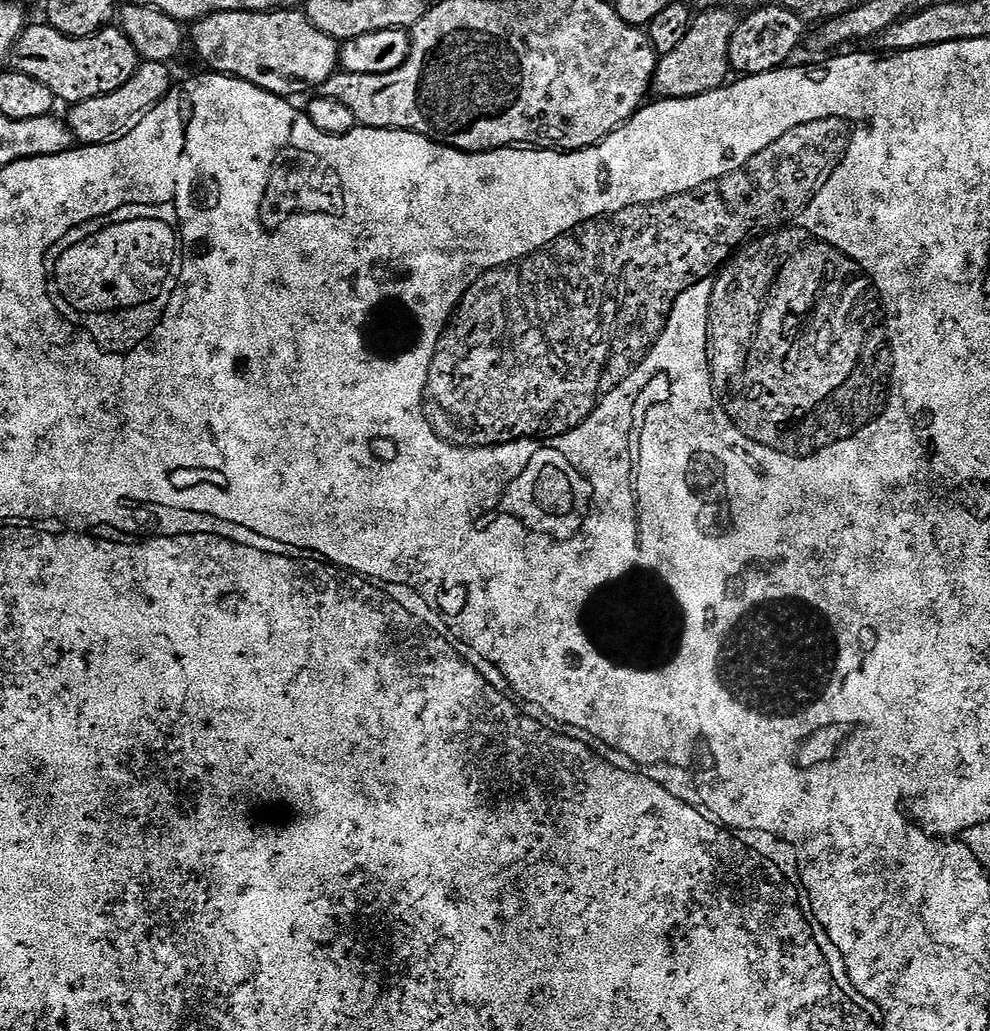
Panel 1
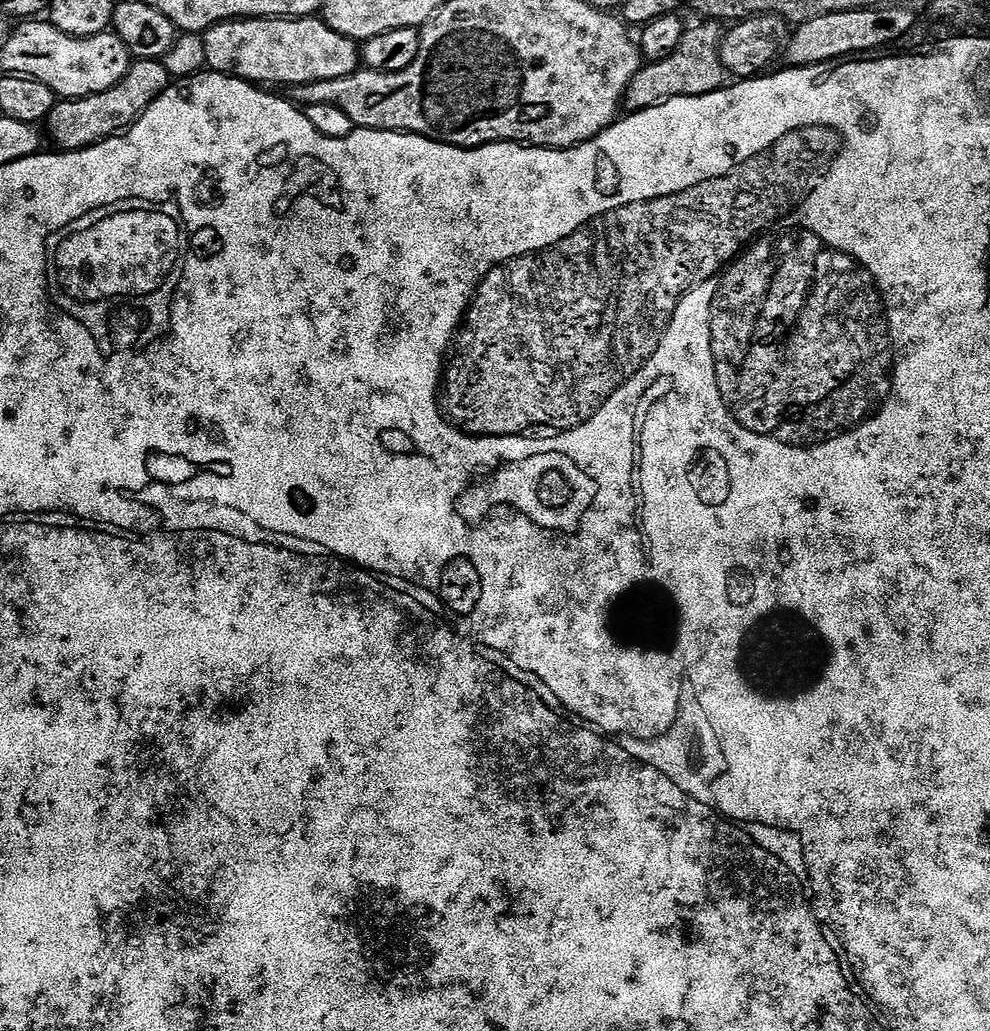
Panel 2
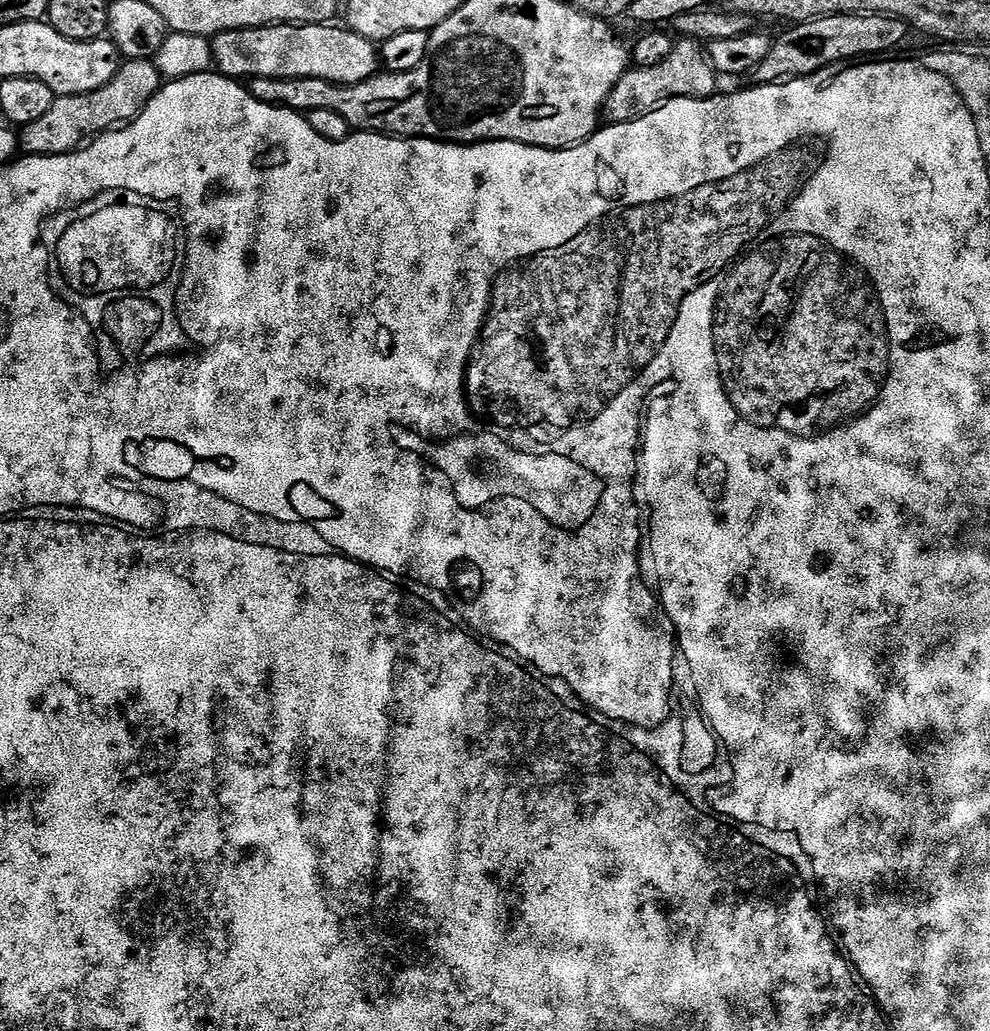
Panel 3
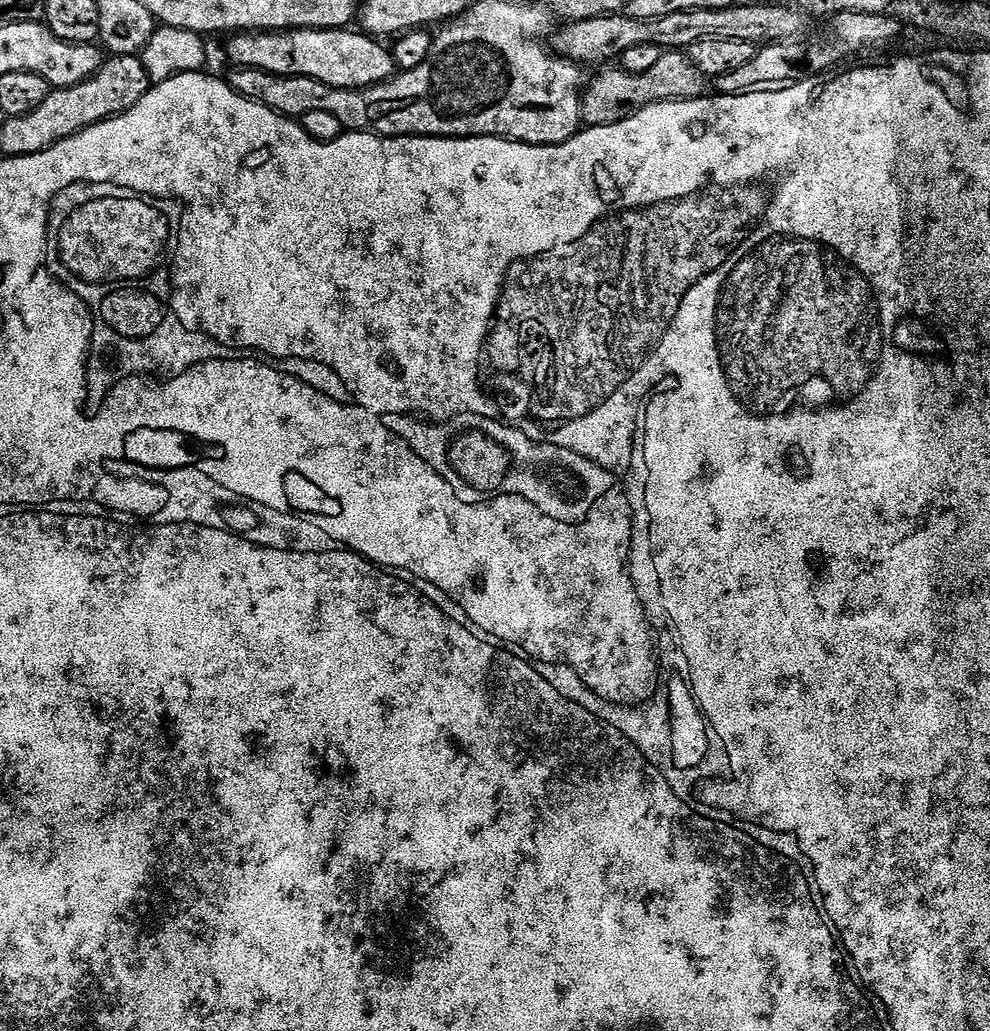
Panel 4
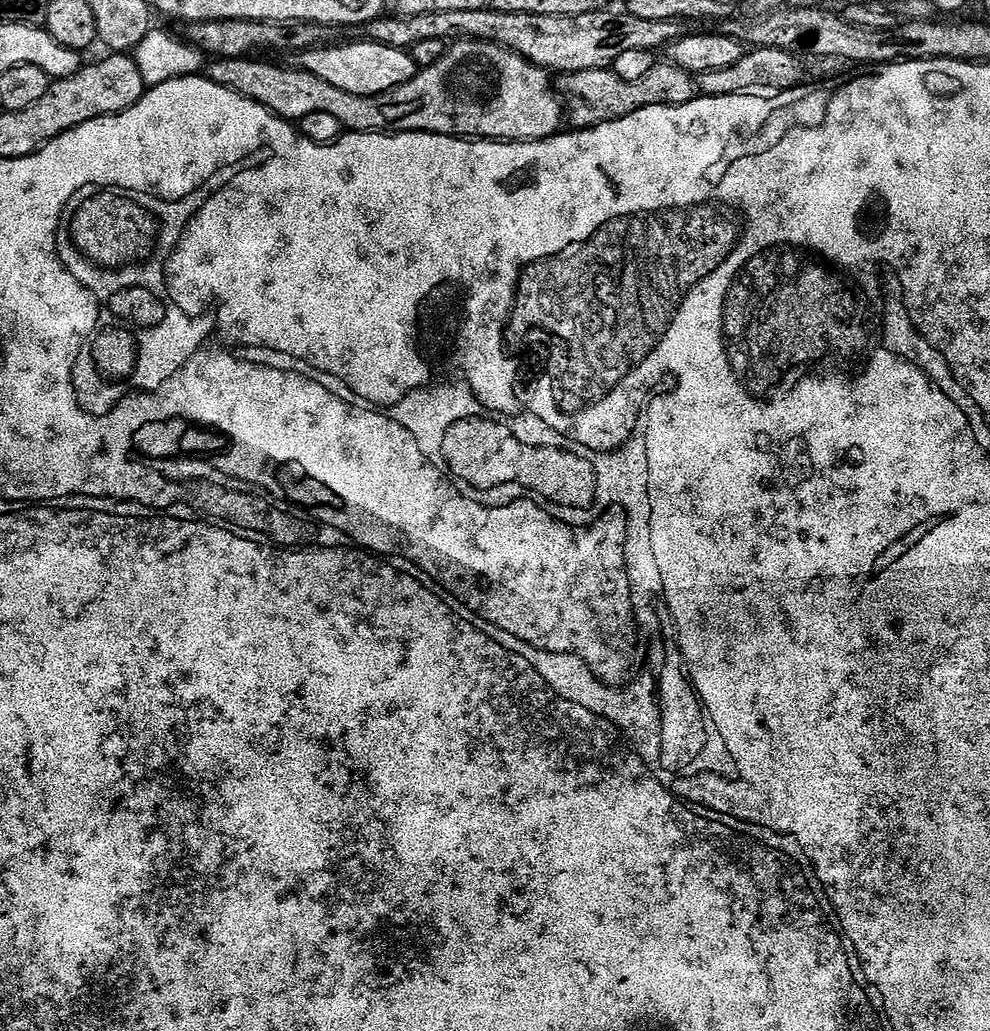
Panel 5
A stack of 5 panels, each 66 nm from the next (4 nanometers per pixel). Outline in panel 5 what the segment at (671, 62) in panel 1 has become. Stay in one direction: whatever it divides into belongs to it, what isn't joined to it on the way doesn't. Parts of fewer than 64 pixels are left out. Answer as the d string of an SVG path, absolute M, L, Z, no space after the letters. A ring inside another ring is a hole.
M658 62L650 74L634 82L622 82L618 74L607 68L574 72L563 77L558 84L566 116L573 120L577 129L591 128L594 124L605 124L626 118L646 106L659 104L685 104L696 99L696 81L686 71L667 62Z

